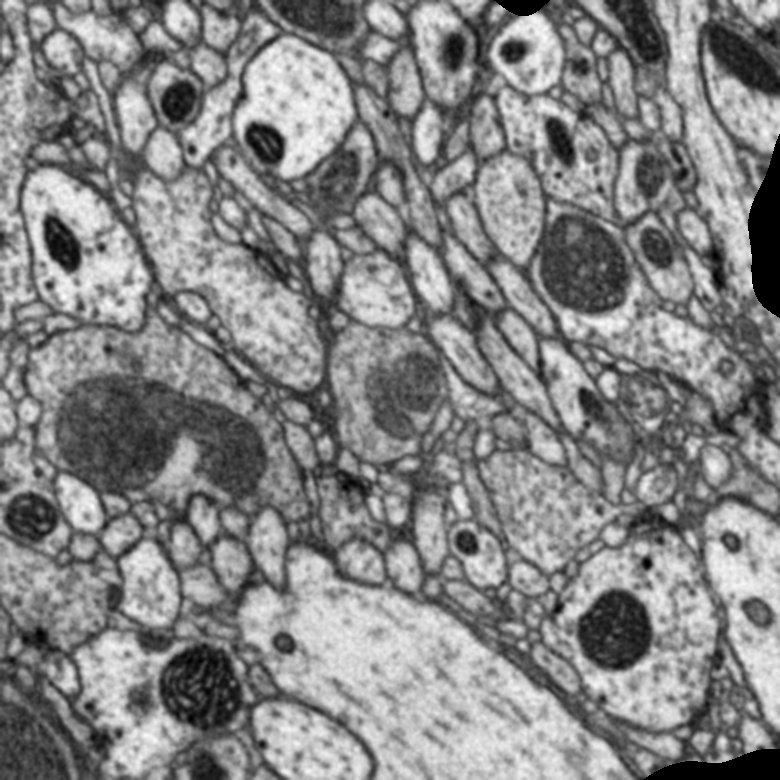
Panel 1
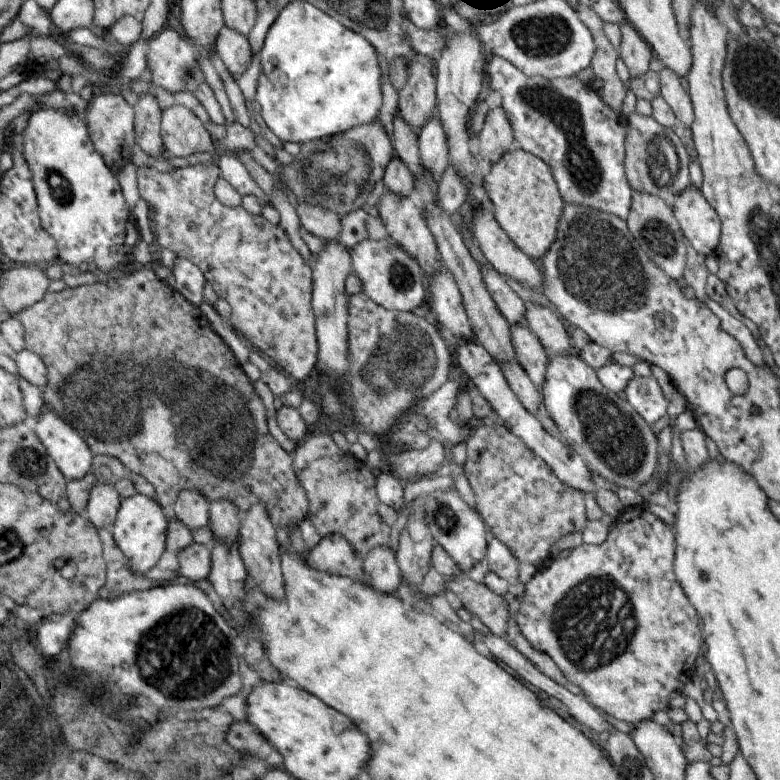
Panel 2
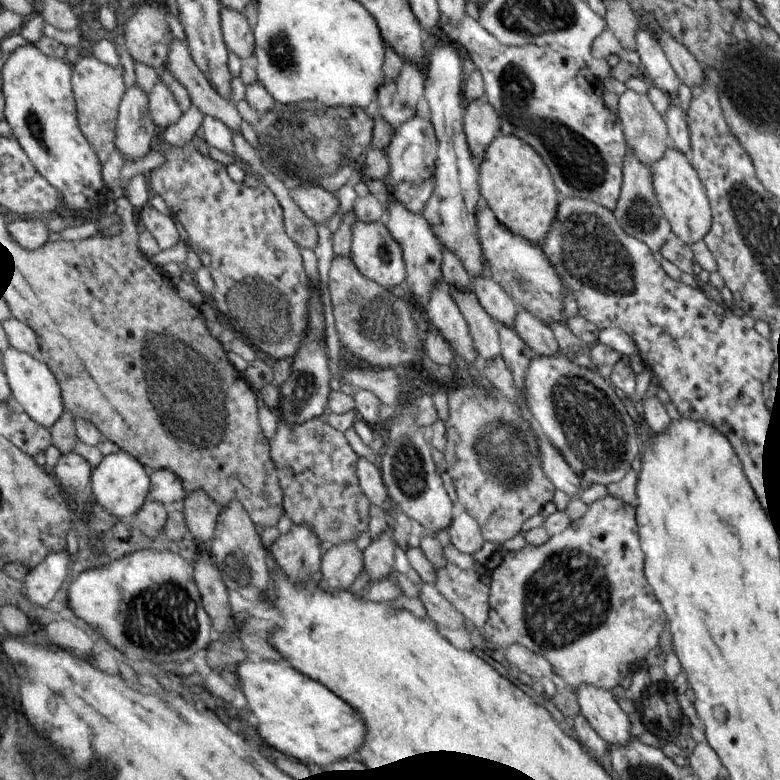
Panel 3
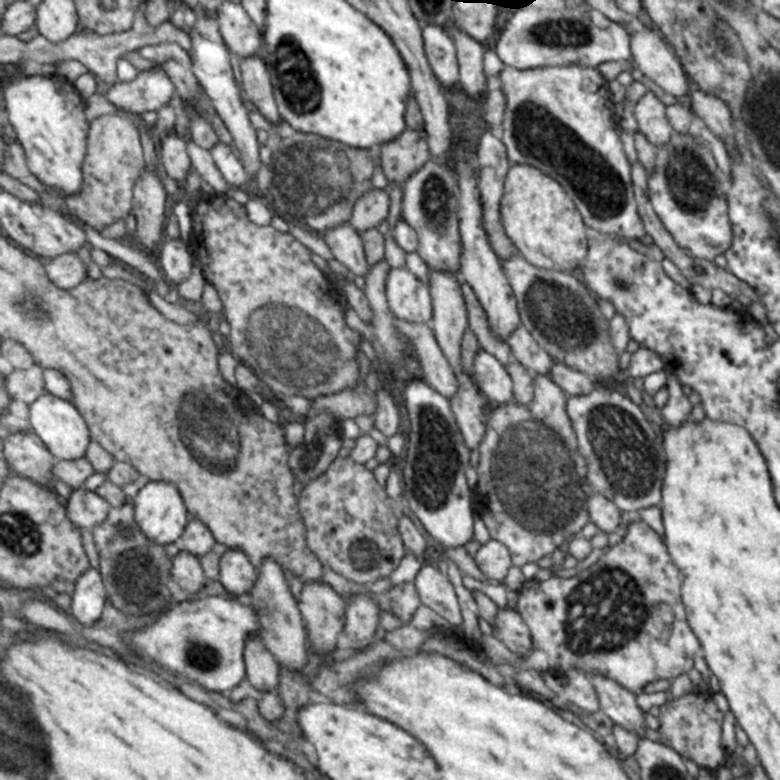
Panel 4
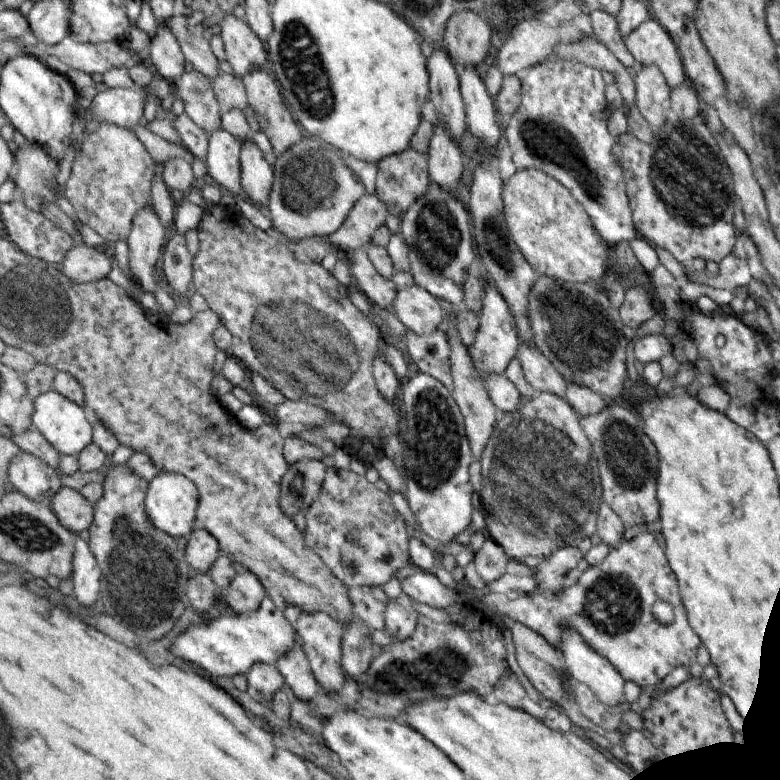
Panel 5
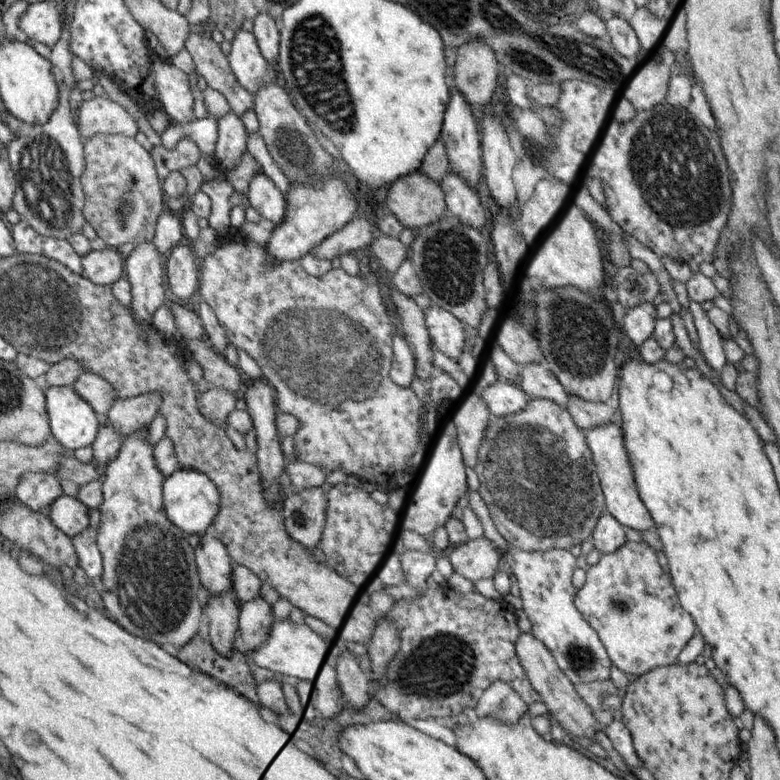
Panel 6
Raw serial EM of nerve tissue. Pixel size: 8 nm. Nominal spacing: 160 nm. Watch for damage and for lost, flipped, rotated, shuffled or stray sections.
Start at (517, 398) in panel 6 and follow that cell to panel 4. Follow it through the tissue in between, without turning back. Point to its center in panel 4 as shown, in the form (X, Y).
(494, 382)

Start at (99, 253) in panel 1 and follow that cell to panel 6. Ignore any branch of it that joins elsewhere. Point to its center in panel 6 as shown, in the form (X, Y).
(30, 91)

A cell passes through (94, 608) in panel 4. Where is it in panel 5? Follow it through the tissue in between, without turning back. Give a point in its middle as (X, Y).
(87, 580)

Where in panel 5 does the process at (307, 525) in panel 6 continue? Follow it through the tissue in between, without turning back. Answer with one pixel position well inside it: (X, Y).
(299, 488)

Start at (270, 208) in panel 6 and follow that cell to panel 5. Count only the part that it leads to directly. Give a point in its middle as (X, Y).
(256, 177)

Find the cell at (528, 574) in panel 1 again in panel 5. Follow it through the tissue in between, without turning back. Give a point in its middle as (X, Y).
(490, 560)

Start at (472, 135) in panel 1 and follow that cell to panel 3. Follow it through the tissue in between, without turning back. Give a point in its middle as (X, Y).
(480, 120)

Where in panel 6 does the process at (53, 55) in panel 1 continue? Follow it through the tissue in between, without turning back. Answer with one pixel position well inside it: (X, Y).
(43, 23)

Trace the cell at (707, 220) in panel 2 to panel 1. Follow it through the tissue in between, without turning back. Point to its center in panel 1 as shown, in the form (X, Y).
(692, 228)

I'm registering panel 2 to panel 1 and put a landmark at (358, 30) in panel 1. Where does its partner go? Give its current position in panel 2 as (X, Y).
(375, 7)

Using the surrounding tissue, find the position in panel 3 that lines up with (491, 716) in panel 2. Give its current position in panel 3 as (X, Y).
(454, 691)

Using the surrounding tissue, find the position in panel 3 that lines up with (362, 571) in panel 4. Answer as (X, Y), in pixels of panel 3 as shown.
(331, 541)

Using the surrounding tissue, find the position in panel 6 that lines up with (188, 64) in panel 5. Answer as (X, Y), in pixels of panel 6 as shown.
(191, 66)

